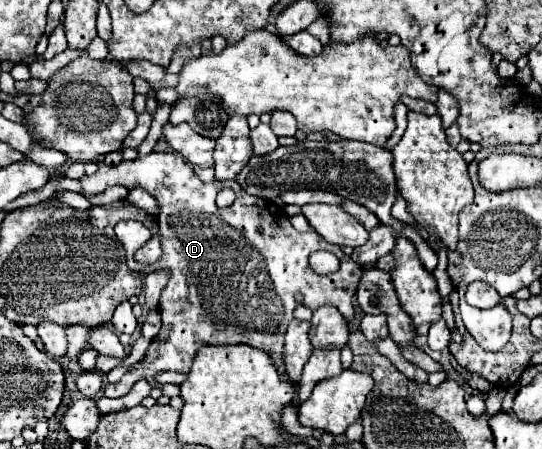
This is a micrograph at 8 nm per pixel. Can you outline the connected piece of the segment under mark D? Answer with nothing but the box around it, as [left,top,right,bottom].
[78,153,362,397]

